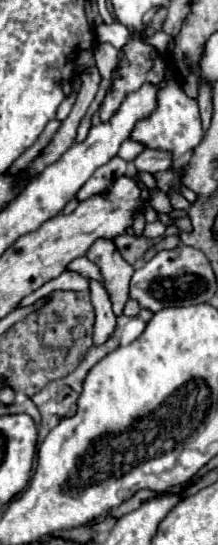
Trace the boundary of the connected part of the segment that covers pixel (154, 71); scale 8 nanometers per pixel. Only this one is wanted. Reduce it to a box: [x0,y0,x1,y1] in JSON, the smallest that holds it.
[100,38,168,122]

